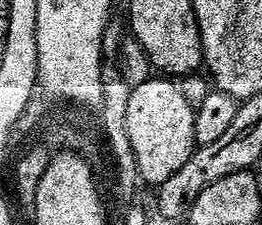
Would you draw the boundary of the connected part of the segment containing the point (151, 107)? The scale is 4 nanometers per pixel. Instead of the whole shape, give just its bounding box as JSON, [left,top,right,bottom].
[125,76,196,184]

